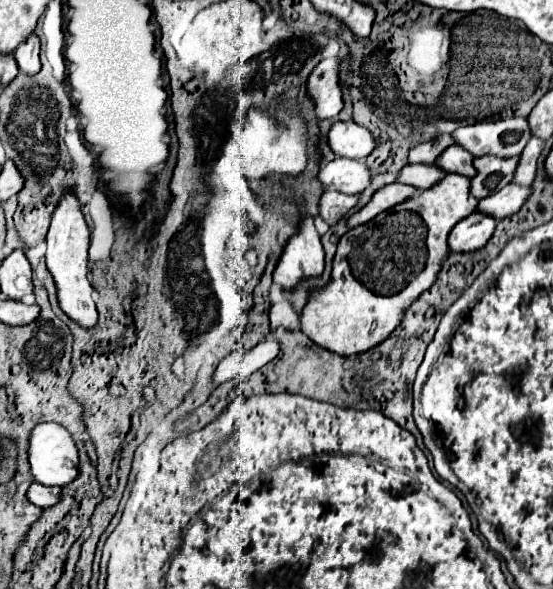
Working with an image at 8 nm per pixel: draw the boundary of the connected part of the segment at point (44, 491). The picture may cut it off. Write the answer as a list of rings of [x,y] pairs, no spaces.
[[[32,483],[26,491],[26,497],[36,505],[36,507],[50,507],[58,501],[58,495],[60,495],[60,487],[46,487],[46,485],[40,485],[40,483]]]

